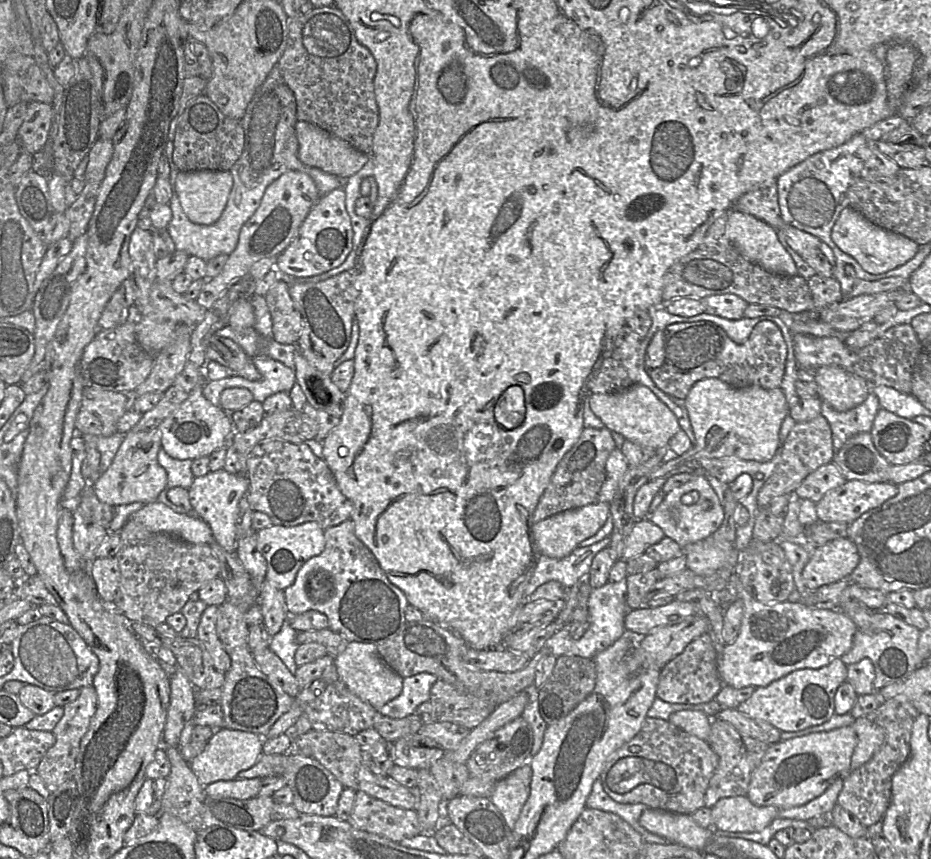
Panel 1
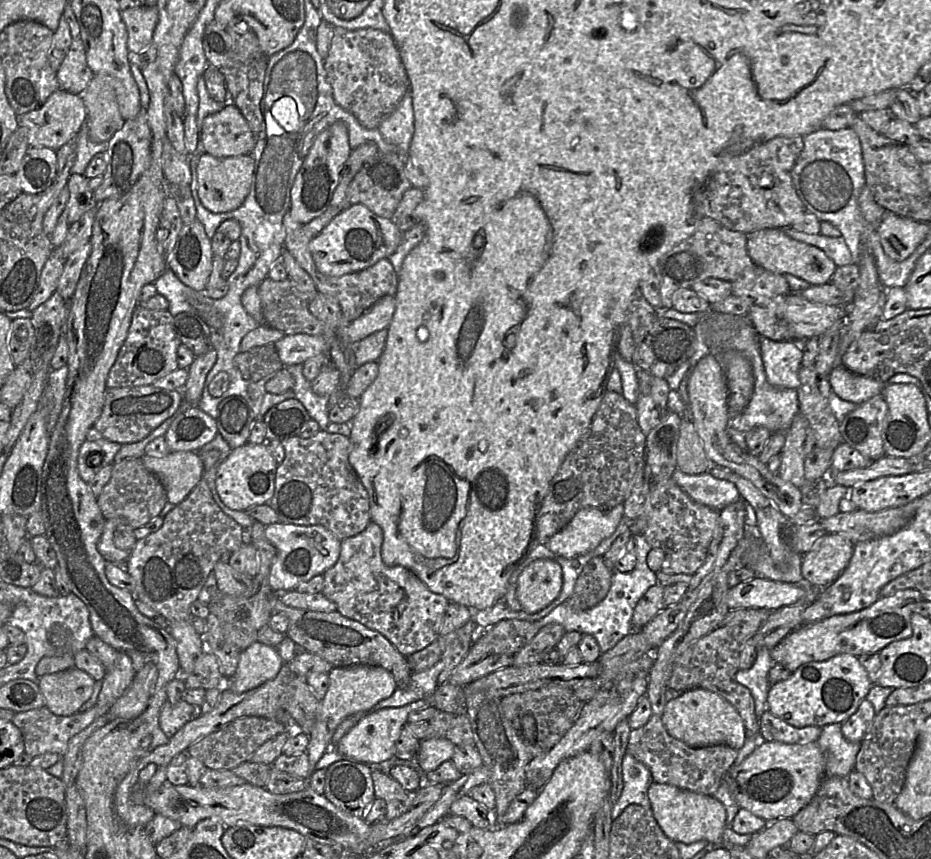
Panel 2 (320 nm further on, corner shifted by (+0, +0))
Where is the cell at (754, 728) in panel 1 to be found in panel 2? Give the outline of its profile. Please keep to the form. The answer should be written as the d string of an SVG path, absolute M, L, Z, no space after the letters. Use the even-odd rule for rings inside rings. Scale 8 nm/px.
M766 711L759 718L760 739L785 744L806 744L817 742L822 729L817 726L796 728Z

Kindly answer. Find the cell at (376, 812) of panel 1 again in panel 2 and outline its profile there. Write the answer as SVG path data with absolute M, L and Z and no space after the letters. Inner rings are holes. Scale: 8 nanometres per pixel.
M380 770L372 771L374 793L386 803L385 820L392 820L406 812L411 804L411 793L388 773Z

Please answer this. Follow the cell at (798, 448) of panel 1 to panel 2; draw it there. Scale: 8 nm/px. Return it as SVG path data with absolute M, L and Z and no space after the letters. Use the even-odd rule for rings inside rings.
M813 365L801 366L799 379L799 410L815 435L815 447L836 449L842 438L839 423L830 406L832 389L828 377L819 374Z

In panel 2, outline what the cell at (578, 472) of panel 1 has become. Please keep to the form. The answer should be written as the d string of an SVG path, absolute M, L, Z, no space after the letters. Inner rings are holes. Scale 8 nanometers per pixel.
M606 391L589 428L568 452L550 483L538 513L537 543L546 545L582 509L607 511L623 504L644 474L646 435L638 424L635 405L621 393Z

